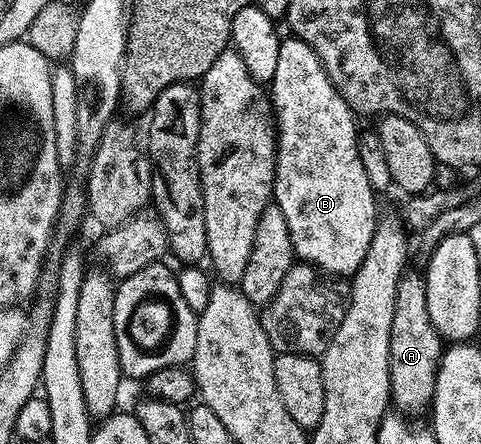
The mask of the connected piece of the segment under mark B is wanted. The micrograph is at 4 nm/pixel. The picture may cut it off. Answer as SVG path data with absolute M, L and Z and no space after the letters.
M287 38L280 43L277 74L273 74L269 82L269 95L277 121L273 200L288 223L294 255L300 261L314 264L324 273L332 272L327 273L332 277L350 277L361 266L377 227L377 193L369 178L365 178L365 166L361 166L359 137L357 127L355 128L356 117L343 101L343 95L332 86L317 54L303 40Z

